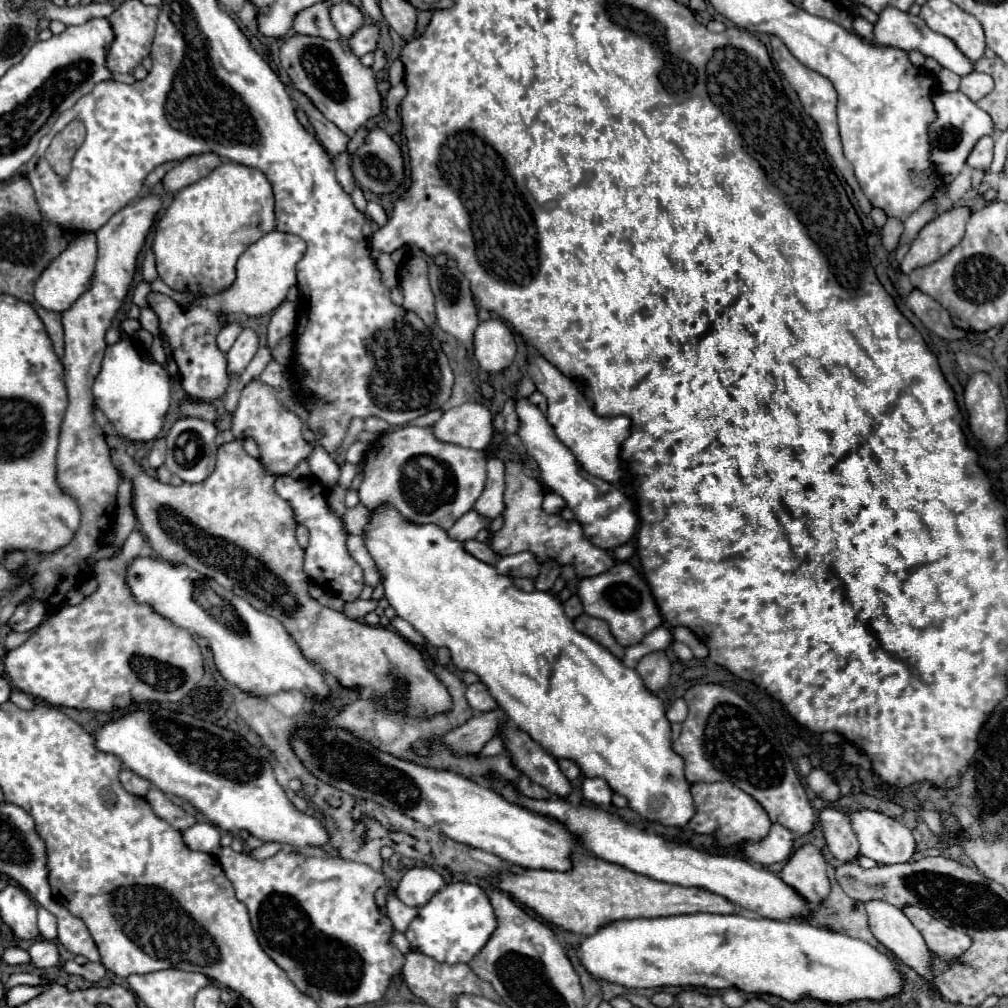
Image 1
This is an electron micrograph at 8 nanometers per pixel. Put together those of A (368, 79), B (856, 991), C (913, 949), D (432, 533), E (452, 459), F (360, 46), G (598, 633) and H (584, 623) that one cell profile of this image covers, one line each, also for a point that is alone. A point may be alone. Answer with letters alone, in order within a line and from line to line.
A
B
C
D
E
F
G H

